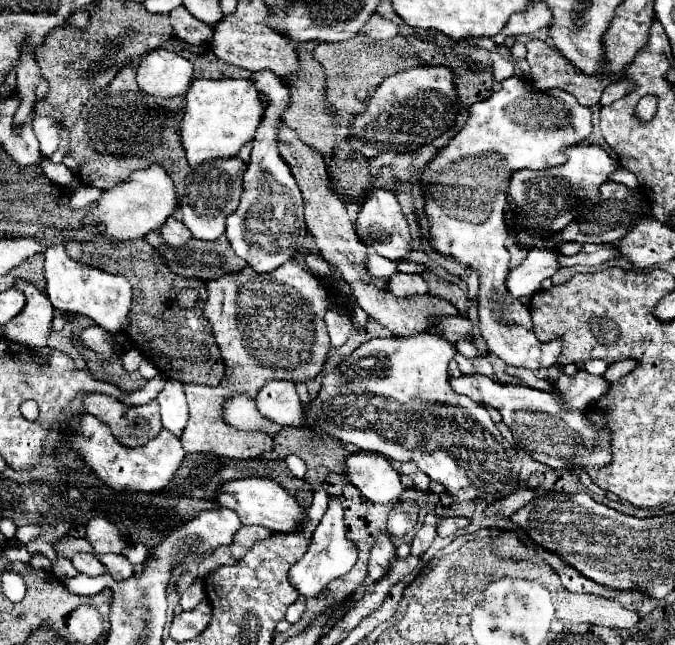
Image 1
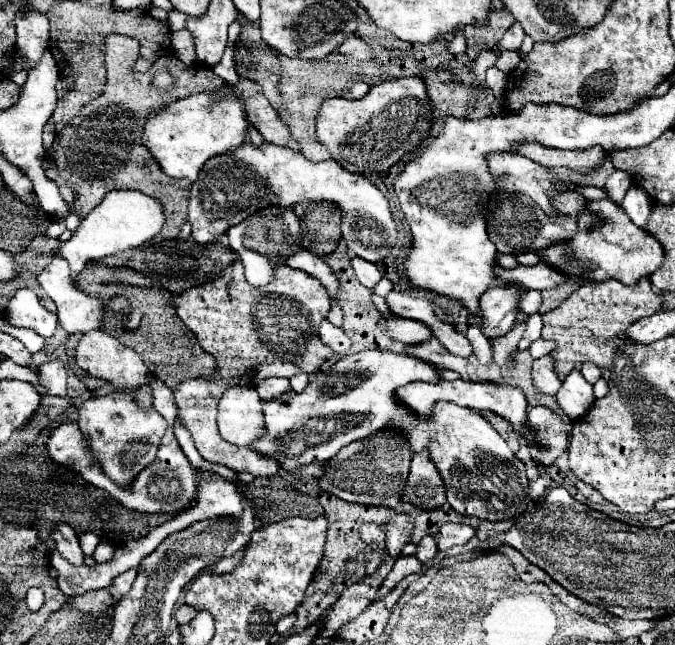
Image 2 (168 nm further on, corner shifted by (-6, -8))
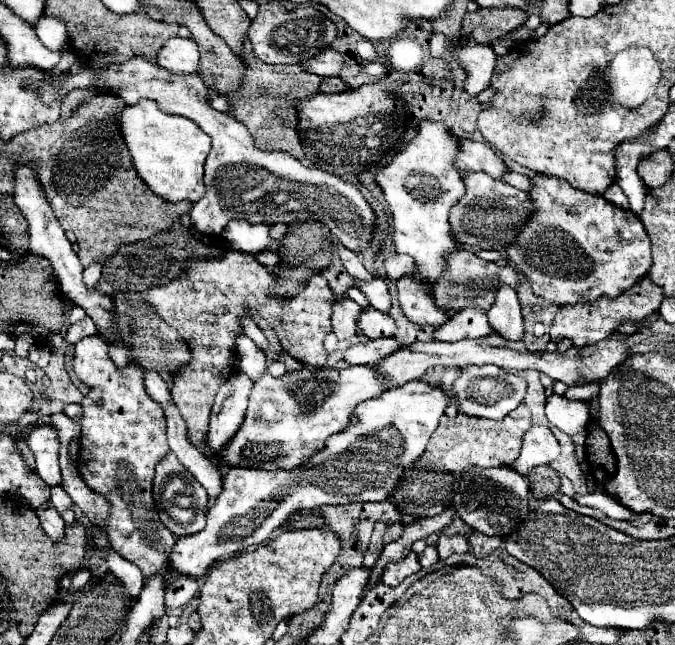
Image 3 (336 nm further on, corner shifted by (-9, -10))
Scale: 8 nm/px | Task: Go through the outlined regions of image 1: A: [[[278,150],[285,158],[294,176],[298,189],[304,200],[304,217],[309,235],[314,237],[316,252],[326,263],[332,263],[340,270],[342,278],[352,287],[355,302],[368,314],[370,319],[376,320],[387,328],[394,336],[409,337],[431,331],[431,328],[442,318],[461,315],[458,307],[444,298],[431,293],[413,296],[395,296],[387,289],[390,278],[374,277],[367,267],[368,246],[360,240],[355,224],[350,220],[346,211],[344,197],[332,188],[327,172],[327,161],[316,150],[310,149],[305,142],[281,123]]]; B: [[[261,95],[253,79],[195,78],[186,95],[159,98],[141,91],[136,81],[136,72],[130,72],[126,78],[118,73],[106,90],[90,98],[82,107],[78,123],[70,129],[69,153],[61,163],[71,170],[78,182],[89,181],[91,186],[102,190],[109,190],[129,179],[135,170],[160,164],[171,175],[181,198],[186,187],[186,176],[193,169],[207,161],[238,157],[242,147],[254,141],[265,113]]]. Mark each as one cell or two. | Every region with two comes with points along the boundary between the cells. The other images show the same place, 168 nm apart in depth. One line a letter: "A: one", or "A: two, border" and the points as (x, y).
A: one
B: two, border (185, 95), (185, 108), (178, 126), (184, 154), (187, 163), (192, 169)

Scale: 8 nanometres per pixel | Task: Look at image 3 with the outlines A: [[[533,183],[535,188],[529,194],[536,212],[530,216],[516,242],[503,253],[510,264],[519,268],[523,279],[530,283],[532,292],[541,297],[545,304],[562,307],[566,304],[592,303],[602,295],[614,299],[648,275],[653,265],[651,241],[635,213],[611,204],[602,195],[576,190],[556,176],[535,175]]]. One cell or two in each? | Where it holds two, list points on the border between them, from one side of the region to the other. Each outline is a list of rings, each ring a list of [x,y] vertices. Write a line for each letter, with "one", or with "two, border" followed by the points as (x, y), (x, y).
A: one

